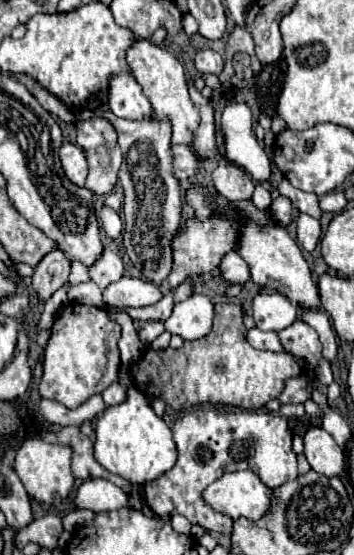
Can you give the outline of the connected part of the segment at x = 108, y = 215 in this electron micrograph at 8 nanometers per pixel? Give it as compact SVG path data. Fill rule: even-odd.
M102 207L100 223L102 223L102 229L106 231L106 237L110 237L110 239L118 239L124 229L120 215L116 211L110 211L110 207Z

